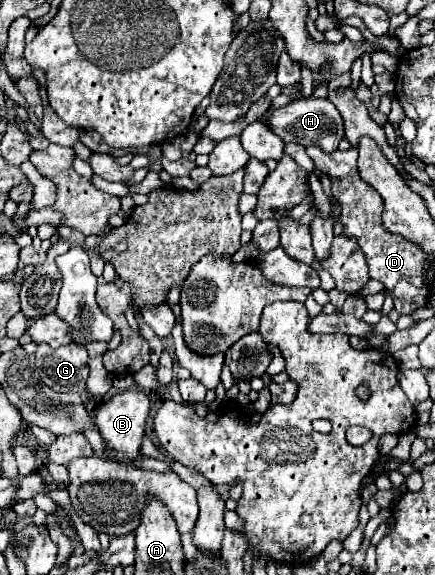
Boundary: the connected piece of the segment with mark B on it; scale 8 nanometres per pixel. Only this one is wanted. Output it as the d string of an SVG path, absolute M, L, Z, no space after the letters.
M134 389L122 391L122 393L114 395L110 401L98 405L94 423L96 423L98 431L102 433L102 437L106 439L106 445L110 449L108 459L122 461L122 459L138 457L148 413L150 413L150 399L148 399L148 395L142 393L142 391L134 391Z

